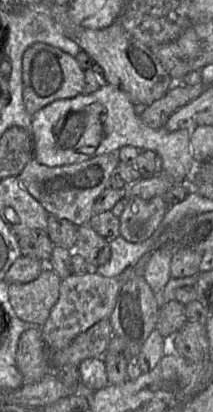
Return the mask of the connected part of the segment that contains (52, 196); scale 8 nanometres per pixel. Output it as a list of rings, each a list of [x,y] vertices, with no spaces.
[[[110,152],[86,161],[62,166],[46,166],[32,158],[17,177],[23,188],[47,212],[67,219],[76,226],[81,226],[87,224],[93,216],[94,202],[109,187],[109,179],[119,162],[118,152]]]

